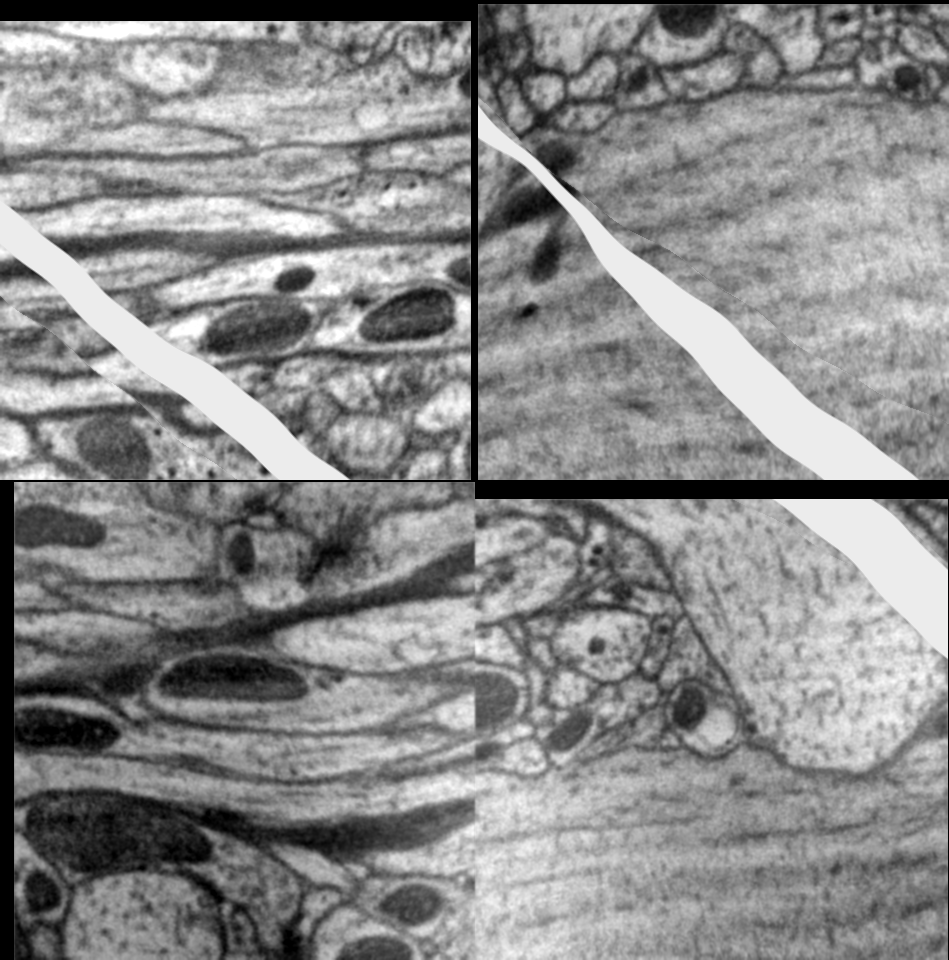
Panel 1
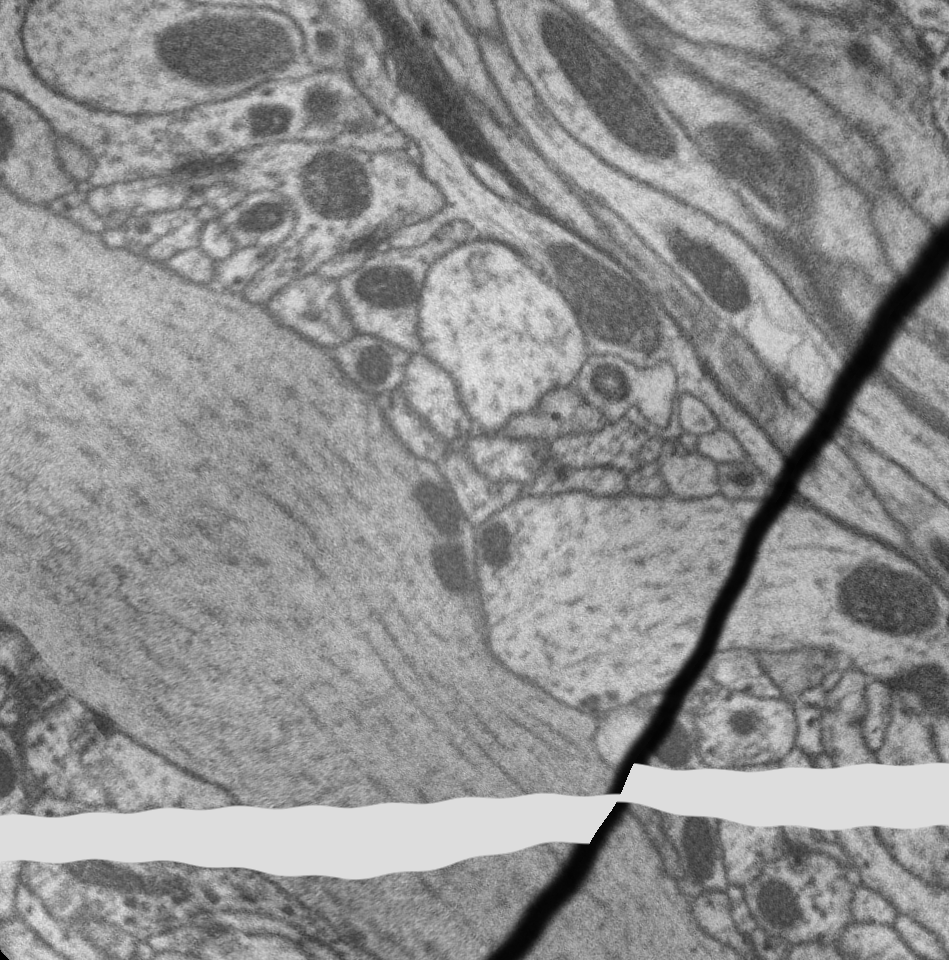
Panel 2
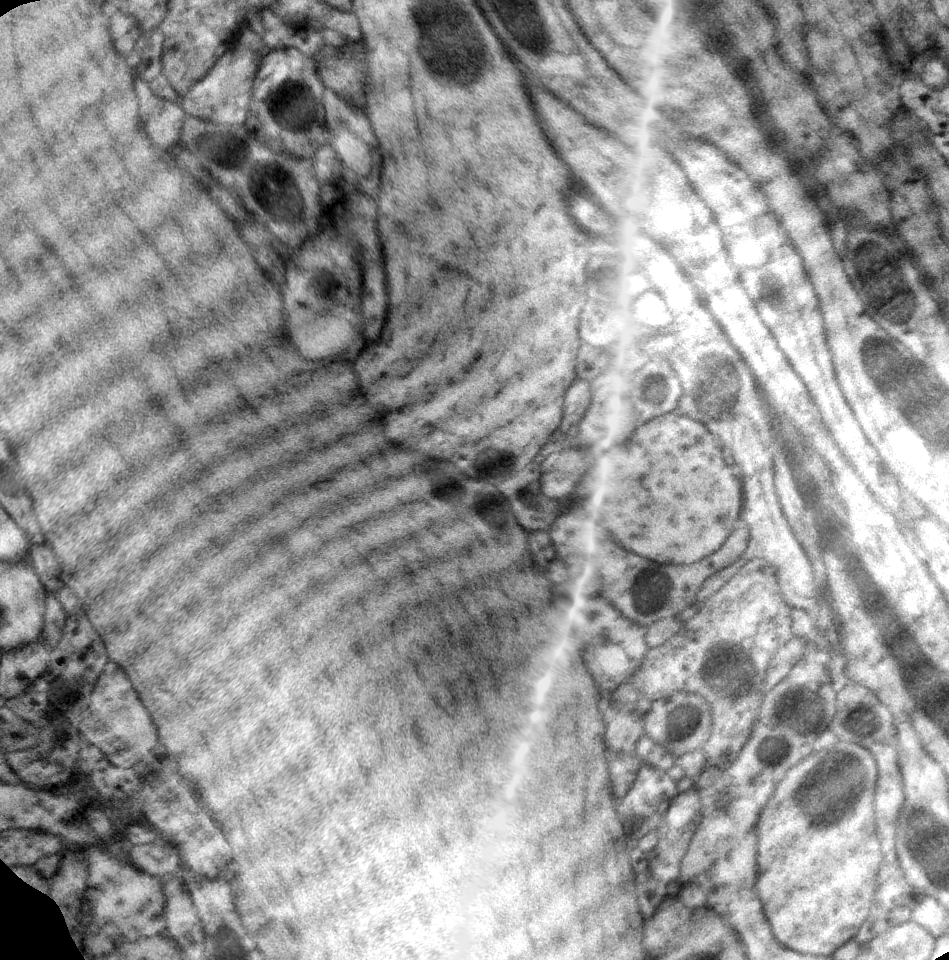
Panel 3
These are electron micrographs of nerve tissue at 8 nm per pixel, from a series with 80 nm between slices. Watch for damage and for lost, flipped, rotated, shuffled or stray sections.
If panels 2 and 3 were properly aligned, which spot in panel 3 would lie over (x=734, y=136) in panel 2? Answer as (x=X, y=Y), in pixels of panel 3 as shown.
(x=897, y=300)

